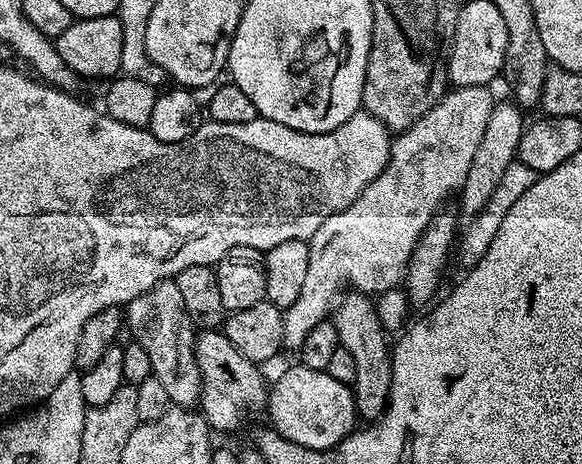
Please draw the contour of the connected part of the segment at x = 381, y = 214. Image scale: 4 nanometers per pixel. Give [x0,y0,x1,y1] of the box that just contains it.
[283,86,496,351]

